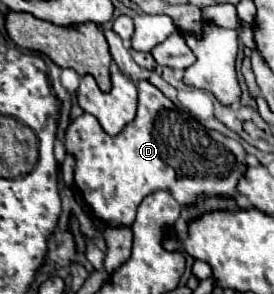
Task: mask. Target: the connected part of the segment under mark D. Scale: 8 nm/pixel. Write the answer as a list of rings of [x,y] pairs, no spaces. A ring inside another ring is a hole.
[[[146,80],[136,82],[138,88],[138,112],[136,118],[126,124],[118,136],[108,136],[98,120],[90,114],[78,116],[66,132],[66,152],[74,156],[74,182],[82,192],[82,198],[92,208],[92,212],[104,220],[108,226],[132,226],[136,218],[138,204],[152,192],[166,190],[174,196],[180,206],[192,206],[200,198],[238,198],[238,180],[246,174],[246,152],[240,142],[222,136],[216,130],[206,130],[196,122],[186,110],[174,106],[156,86]]]

